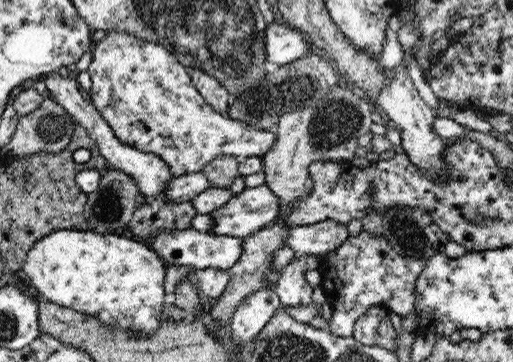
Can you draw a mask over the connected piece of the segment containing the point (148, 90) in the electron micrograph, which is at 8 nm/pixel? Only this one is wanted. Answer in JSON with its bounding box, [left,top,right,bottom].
[87,31,275,178]

